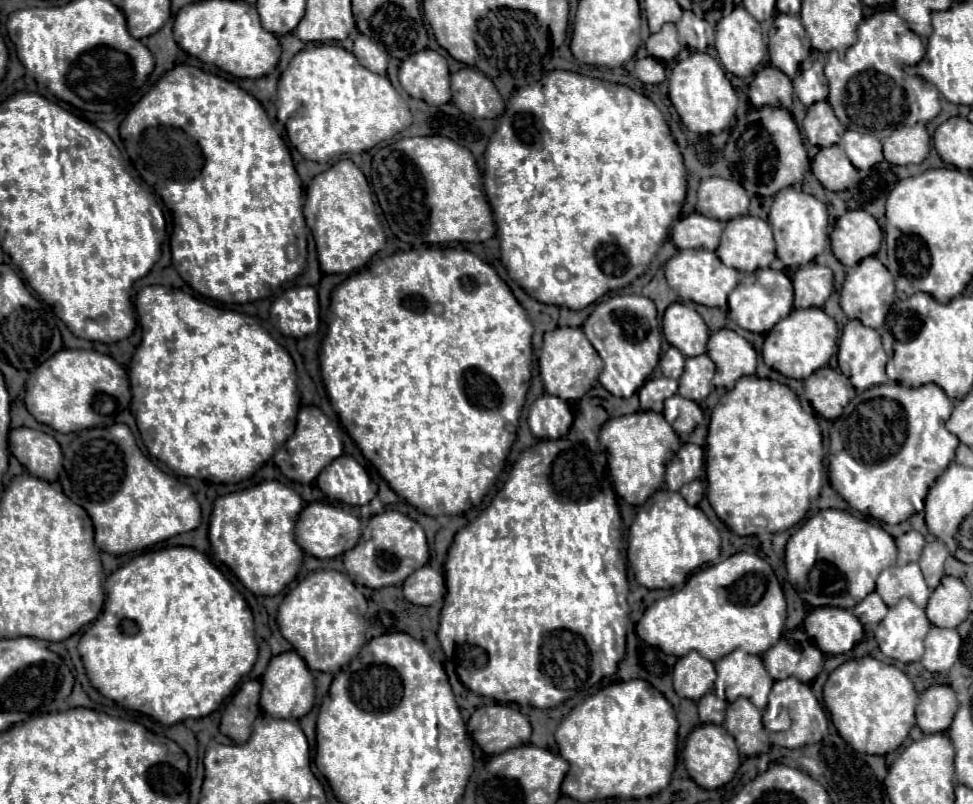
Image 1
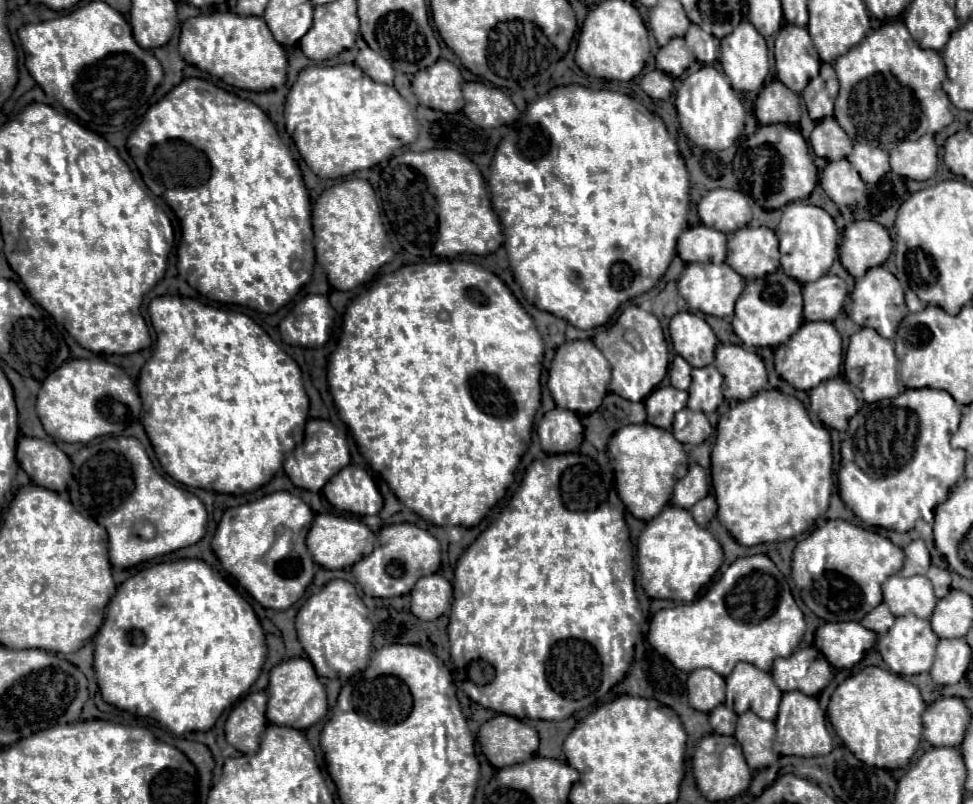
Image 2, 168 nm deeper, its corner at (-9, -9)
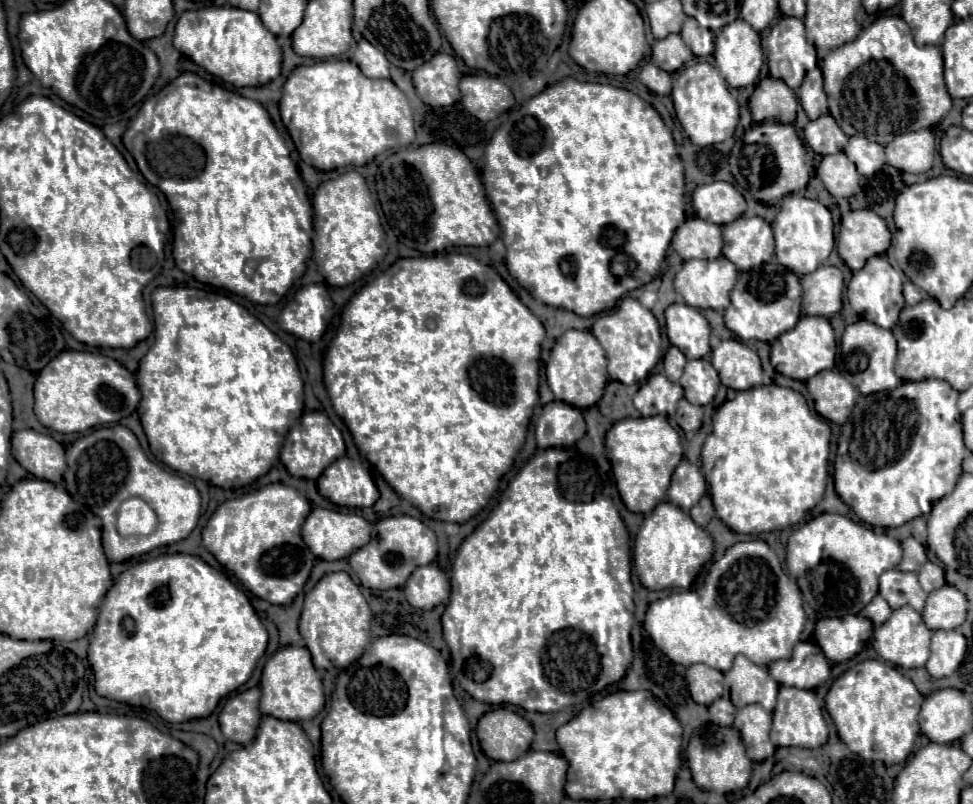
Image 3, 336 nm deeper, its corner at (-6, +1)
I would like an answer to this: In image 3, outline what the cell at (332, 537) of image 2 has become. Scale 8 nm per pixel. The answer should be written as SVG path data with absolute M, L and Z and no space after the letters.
M314 508L302 526L302 538L306 546L312 550L316 558L322 558L322 560L348 558L354 550L368 544L370 532L372 532L372 524L368 524L362 516L358 516L355 512L340 512L326 510L326 508Z

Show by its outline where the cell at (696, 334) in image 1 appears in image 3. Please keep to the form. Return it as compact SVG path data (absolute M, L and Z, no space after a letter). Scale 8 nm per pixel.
M672 304L666 310L666 336L688 358L704 358L710 352L708 320L688 304Z

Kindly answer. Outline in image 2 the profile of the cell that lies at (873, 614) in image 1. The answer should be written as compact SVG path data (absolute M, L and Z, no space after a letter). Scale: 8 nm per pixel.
M881 602L877 608L873 608L873 610L861 620L861 624L863 624L865 628L871 628L871 630L877 632L877 634L887 632L893 622L895 622L895 616L889 612L889 608L887 608L885 602Z

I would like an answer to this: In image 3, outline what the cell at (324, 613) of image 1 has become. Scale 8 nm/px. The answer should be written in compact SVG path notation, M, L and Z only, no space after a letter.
M330 572L312 588L312 592L306 594L300 616L300 634L312 654L316 668L328 668L332 664L334 668L342 670L356 662L356 658L360 658L368 648L370 624L370 606L348 572Z

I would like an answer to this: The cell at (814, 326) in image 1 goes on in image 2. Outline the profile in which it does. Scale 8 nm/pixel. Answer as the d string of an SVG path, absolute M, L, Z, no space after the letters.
M803 322L787 344L775 348L775 370L797 390L811 390L819 382L839 376L843 360L843 342L831 322Z

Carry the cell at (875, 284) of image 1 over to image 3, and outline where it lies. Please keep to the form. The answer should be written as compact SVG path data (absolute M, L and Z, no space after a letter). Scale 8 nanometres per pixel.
M872 256L866 266L858 272L854 272L848 290L846 290L848 302L852 310L856 310L864 320L876 322L880 328L892 328L898 322L898 314L904 308L904 296L902 296L902 278L900 274L890 266L890 262L882 256Z

